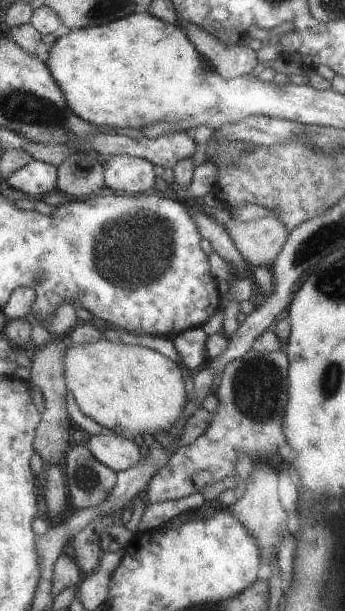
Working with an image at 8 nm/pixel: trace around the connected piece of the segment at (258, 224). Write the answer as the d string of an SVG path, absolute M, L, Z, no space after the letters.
M274 215L249 222L232 218L225 228L250 270L271 266L290 234L285 222Z

